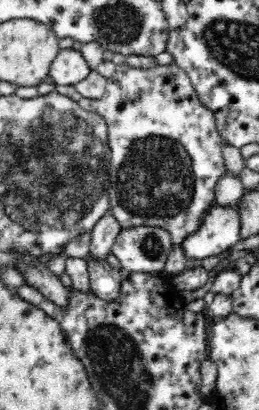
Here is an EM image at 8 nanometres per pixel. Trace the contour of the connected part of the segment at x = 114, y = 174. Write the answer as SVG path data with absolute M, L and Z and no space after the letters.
M175 63L157 64L148 69L119 64L108 78L106 92L101 99L83 97L78 103L83 110L102 116L106 122L111 150L107 193L111 212L121 223L121 228L165 228L175 245L180 245L185 238L197 232L203 217L215 204L217 181L224 176L227 167L222 155L223 141L215 124L215 113L200 102L187 73Z

